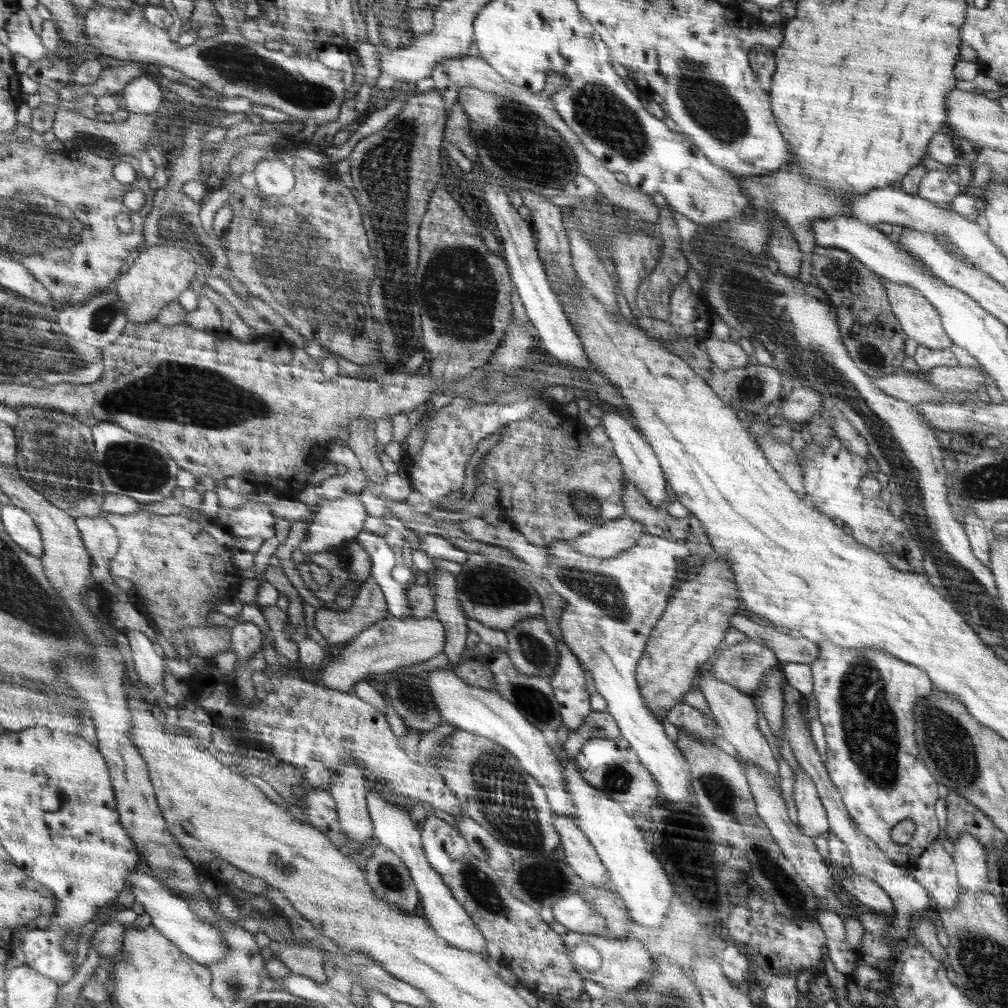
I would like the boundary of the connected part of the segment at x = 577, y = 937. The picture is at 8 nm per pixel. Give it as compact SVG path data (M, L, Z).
M568 931L565 934L562 934L565 939L565 946L570 950L570 955L574 951L574 946L578 943L588 943L598 952L602 957L602 962L598 966L598 970L589 971L586 968L578 968L574 964L574 968L577 969L583 977L590 978L594 980L606 990L612 990L612 992L625 991L629 989L635 989L640 982L646 982L648 978L652 978L656 974L656 965L654 965L654 958L646 950L646 946L643 943L640 943L638 939L634 937L626 937L626 939L614 939L604 937L602 935L595 934L586 934L581 932Z

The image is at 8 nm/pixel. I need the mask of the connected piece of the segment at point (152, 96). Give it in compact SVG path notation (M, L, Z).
M144 75L133 80L124 90L126 110L131 114L157 114L165 102L164 90L150 75Z

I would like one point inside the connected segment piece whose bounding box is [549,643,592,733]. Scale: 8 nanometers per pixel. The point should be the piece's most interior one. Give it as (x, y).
(569, 684)

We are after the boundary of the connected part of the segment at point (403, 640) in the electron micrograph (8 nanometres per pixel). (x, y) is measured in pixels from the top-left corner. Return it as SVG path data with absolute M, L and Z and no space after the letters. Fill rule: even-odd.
M386 617L369 628L366 628L348 646L337 655L331 656L316 676L316 684L322 688L336 691L351 692L354 683L367 679L375 673L377 675L389 673L401 667L410 667L416 663L428 661L432 657L444 652L446 632L441 622L424 618L400 619Z

